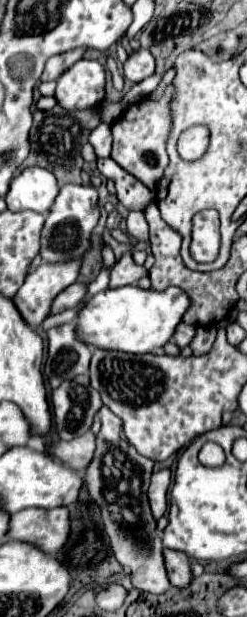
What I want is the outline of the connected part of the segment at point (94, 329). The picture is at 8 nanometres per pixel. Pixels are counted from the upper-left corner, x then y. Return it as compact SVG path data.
M136 285L106 289L92 295L76 315L76 335L88 345L108 351L124 353L158 353L174 335L176 325L182 321L190 299L178 287L168 287L164 293L146 291Z

